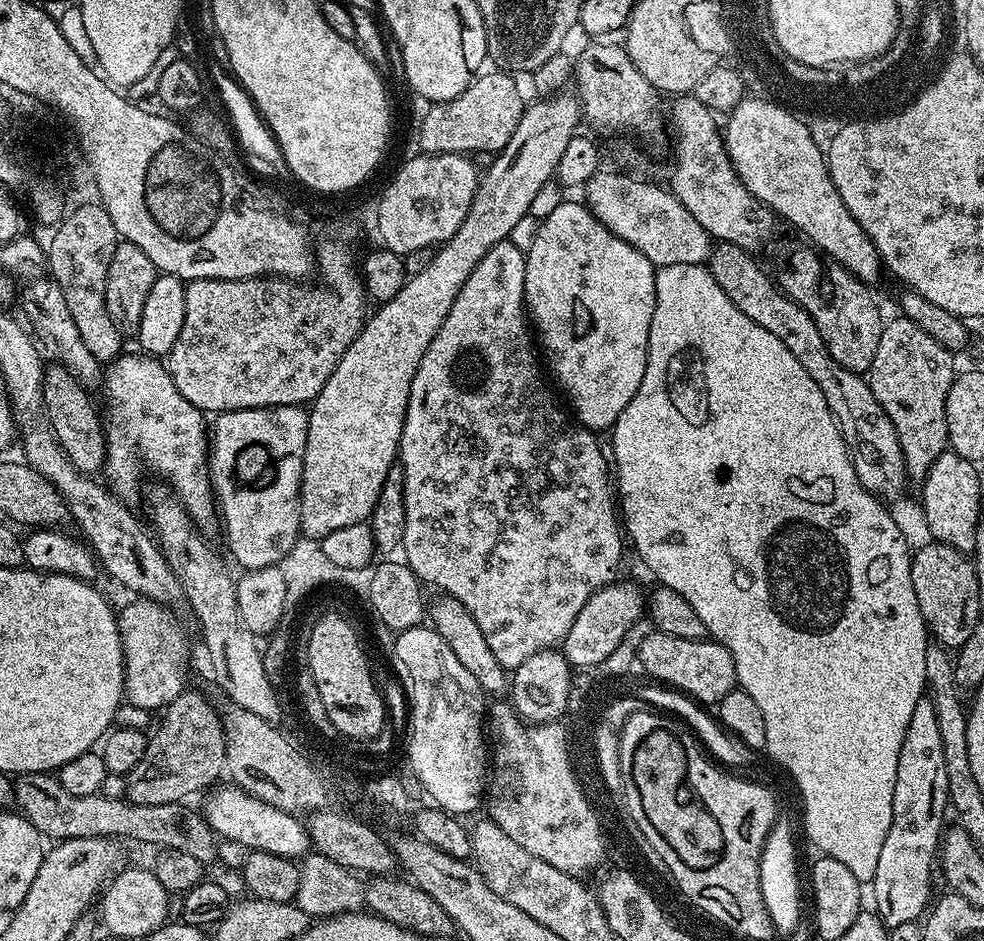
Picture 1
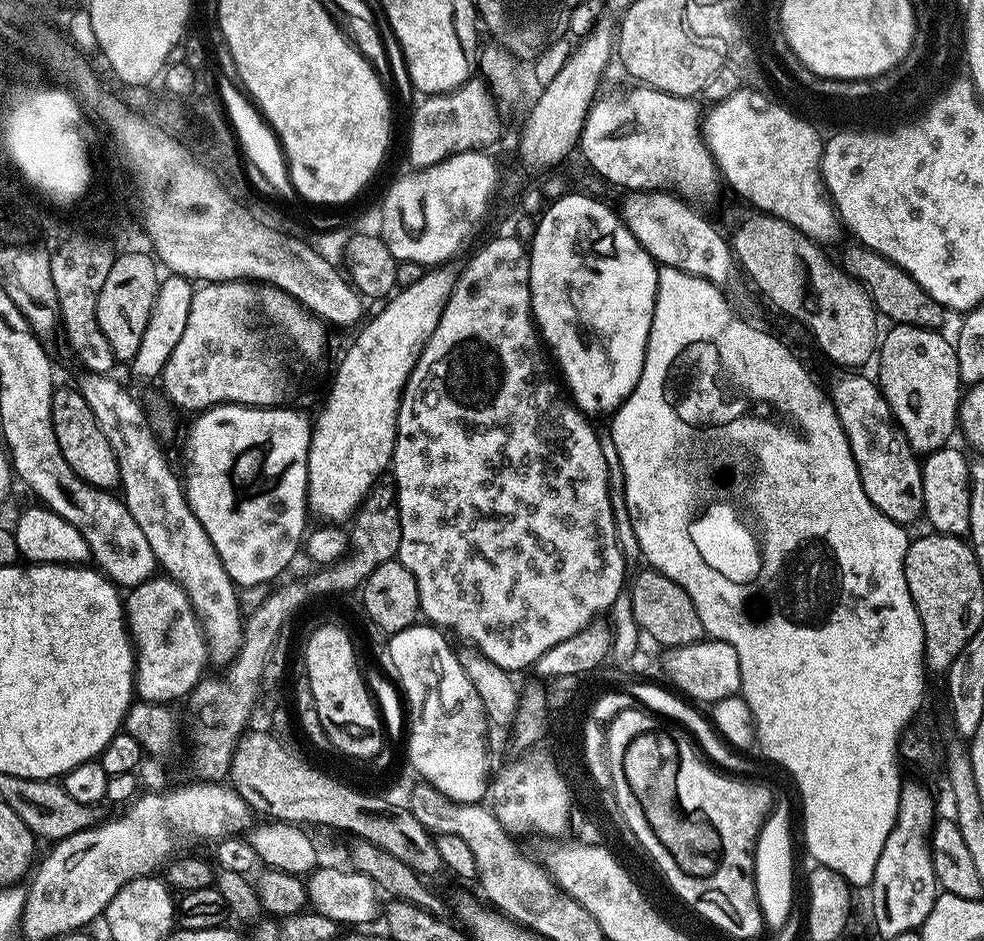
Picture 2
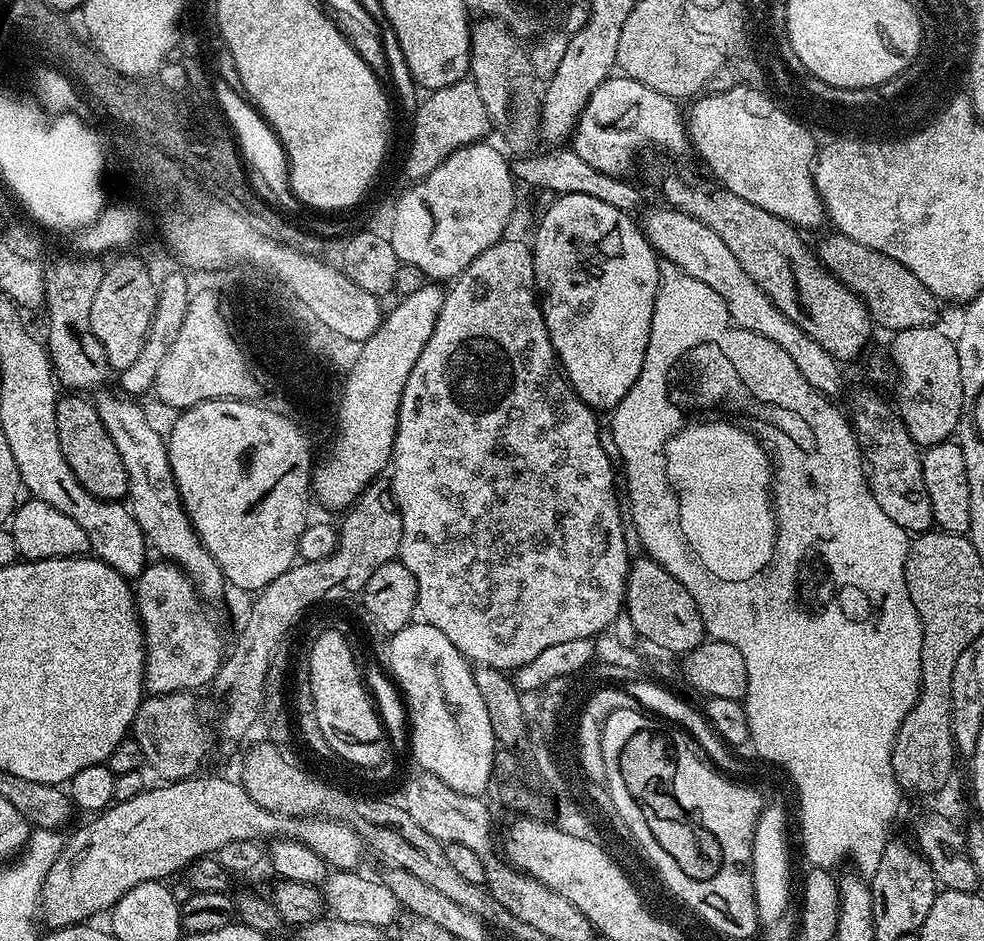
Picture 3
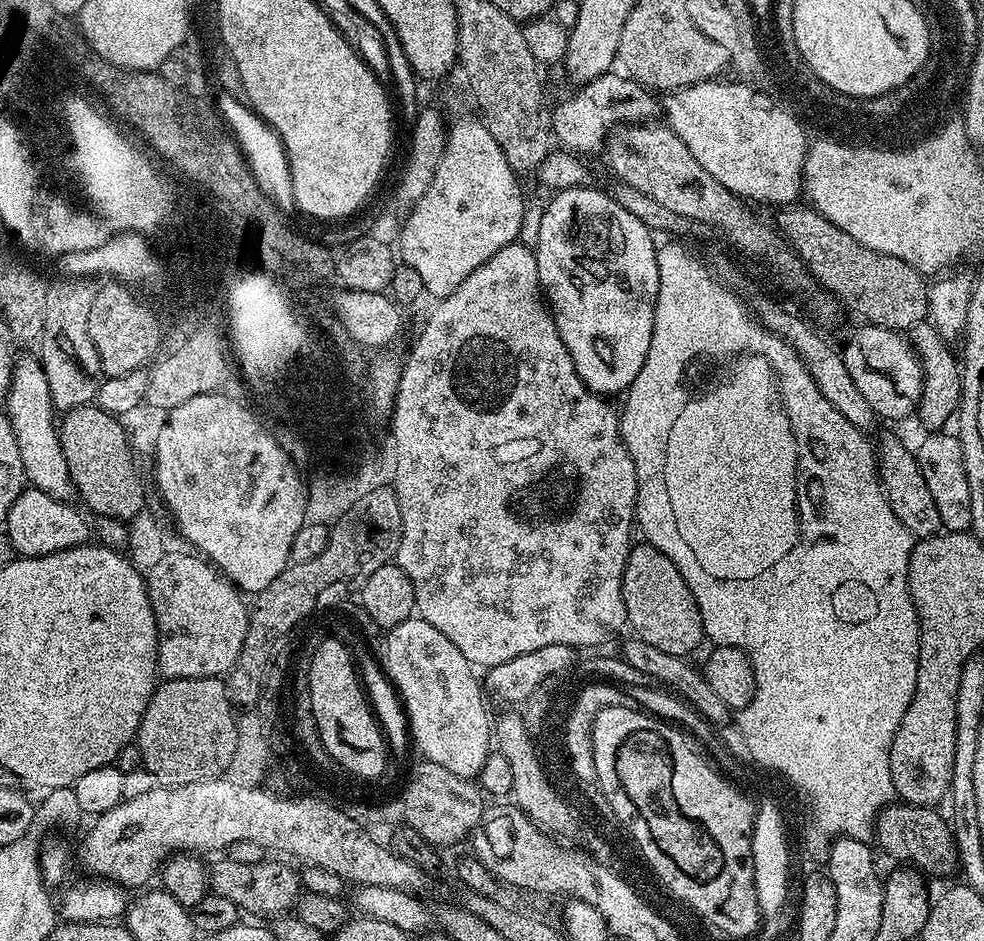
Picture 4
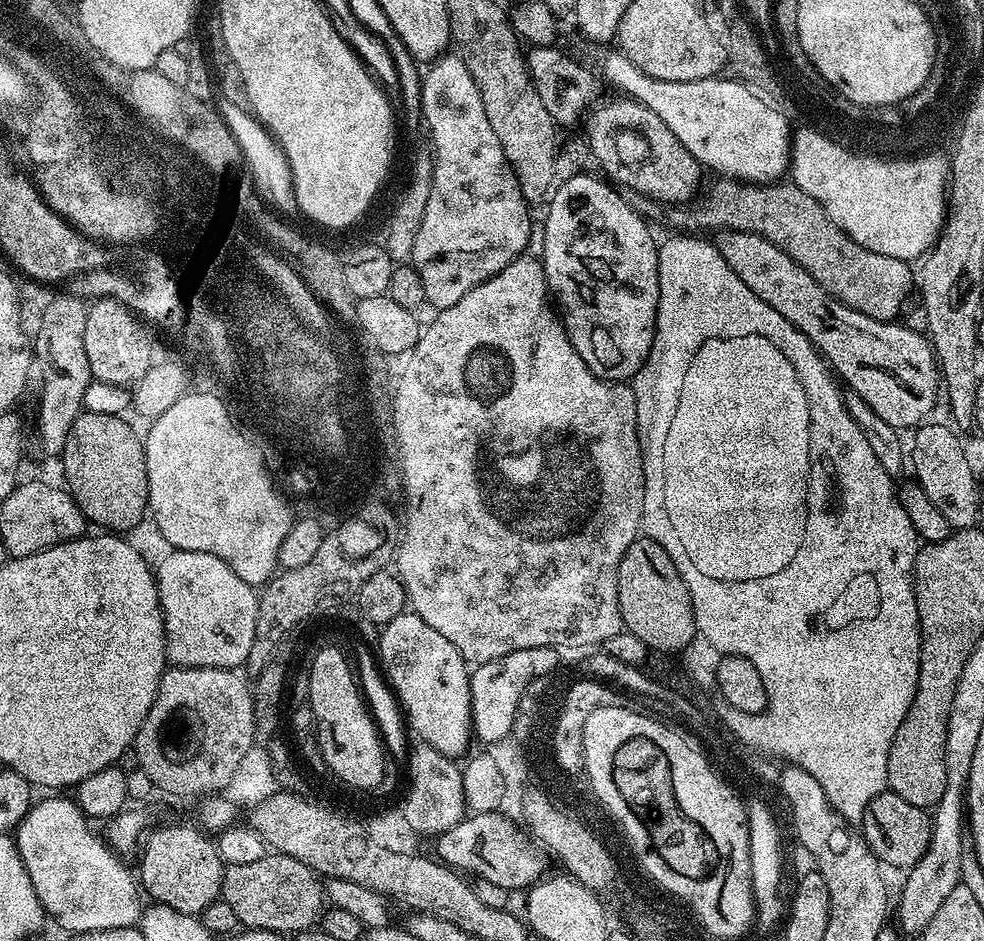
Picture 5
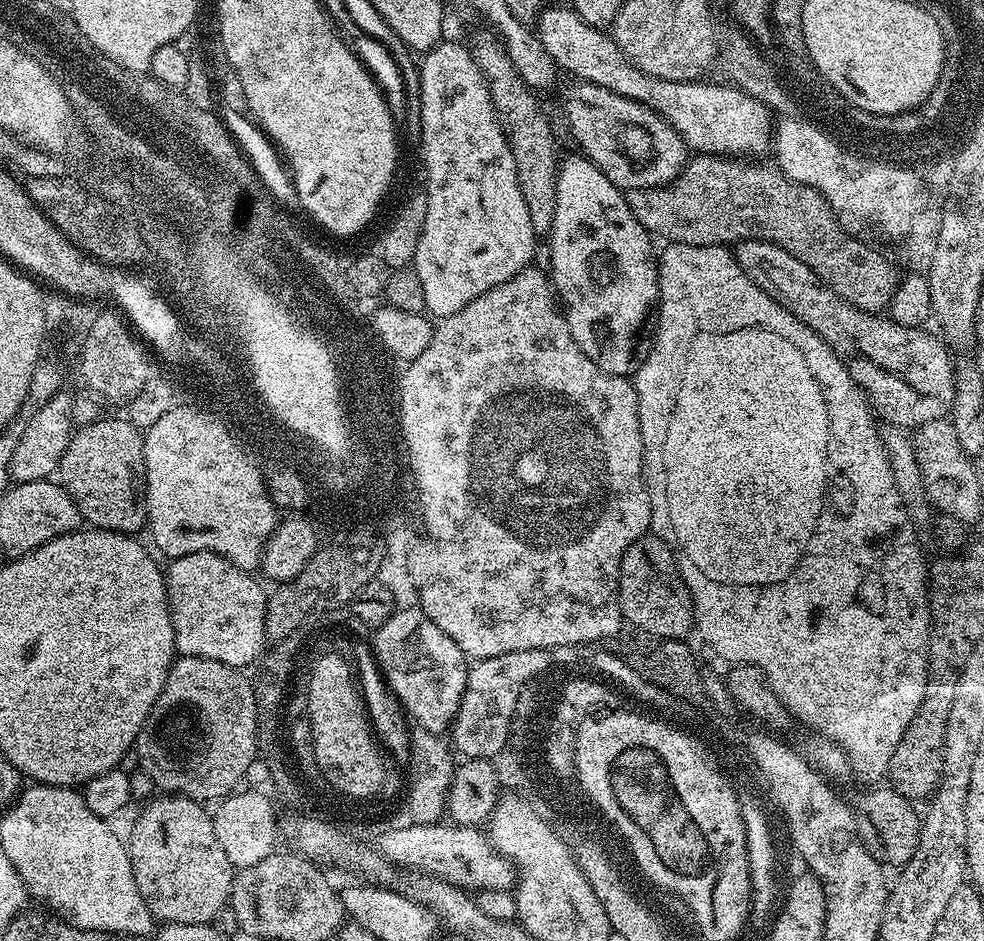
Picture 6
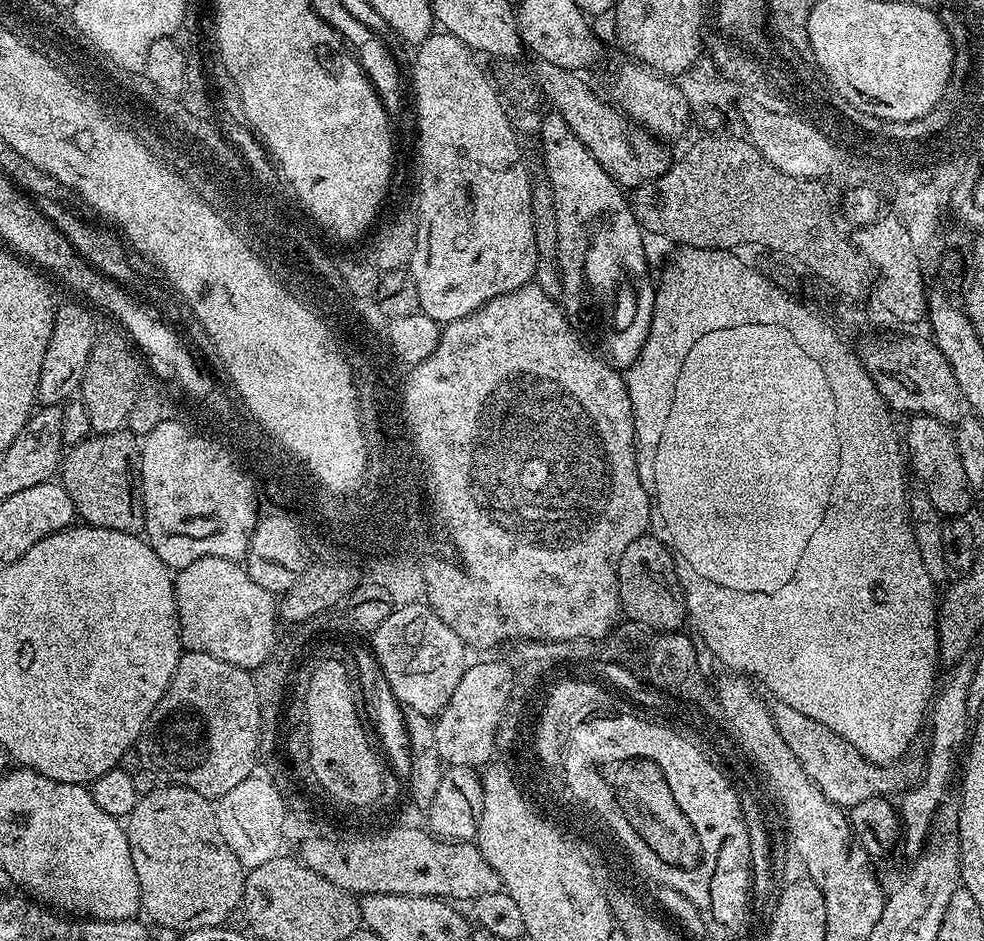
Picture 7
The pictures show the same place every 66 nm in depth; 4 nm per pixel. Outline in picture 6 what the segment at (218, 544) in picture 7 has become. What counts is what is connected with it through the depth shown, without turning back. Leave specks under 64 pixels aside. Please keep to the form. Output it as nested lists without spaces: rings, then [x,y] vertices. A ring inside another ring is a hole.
[[[175,406],[171,412],[161,416],[154,426],[146,429],[143,437],[148,507],[146,528],[152,531],[153,542],[168,558],[195,552],[213,552],[239,568],[259,569],[264,544],[278,523],[278,508],[269,495],[261,469],[247,456],[235,452],[232,440],[216,424],[211,411]]]

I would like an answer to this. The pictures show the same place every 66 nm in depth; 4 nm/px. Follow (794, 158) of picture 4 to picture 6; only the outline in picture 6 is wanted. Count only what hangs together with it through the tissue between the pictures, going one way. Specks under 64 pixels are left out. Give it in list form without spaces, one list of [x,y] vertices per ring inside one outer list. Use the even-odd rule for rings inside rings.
[[[551,6],[545,7],[541,11],[538,19],[534,24],[534,31],[536,37],[540,40],[540,45],[544,47],[546,52],[554,58],[557,67],[561,73],[569,72],[572,75],[572,78],[575,78],[577,81],[584,81],[586,83],[597,84],[600,87],[605,87],[607,90],[612,90],[614,94],[624,95],[628,99],[637,100],[638,103],[645,104],[645,106],[650,107],[658,115],[665,118],[668,121],[670,127],[676,131],[681,138],[684,140],[684,143],[693,153],[696,154],[707,154],[710,156],[738,156],[741,158],[756,158],[759,157],[759,152],[767,153],[769,151],[770,145],[772,143],[772,130],[774,127],[773,117],[768,117],[768,108],[763,104],[763,99],[749,96],[744,91],[741,91],[740,88],[733,86],[728,82],[719,82],[720,84],[700,84],[704,82],[697,82],[696,80],[663,80],[662,78],[654,78],[650,74],[646,74],[642,69],[634,67],[629,60],[624,57],[622,50],[617,46],[615,40],[612,39],[611,35],[603,27],[591,24],[582,19],[581,16],[576,12],[576,9],[571,6],[565,6],[565,8],[551,8]]]

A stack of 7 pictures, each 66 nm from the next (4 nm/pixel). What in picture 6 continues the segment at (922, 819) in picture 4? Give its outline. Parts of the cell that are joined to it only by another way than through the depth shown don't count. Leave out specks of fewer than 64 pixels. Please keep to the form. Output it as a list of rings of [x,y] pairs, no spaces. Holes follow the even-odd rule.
[[[880,786],[869,787],[872,789],[860,801],[855,801],[856,829],[862,838],[862,846],[866,846],[866,850],[881,866],[903,866],[918,846],[921,813],[913,801],[902,798],[902,794],[895,792],[891,786],[876,787]]]

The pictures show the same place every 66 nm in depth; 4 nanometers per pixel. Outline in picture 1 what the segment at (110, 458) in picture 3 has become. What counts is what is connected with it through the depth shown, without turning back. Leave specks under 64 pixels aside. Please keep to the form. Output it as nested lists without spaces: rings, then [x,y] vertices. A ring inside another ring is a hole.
[[[48,366],[44,370],[44,410],[48,425],[56,436],[60,449],[81,474],[96,474],[104,467],[104,429],[102,416],[96,413],[92,400],[88,397],[89,389],[74,378],[66,369]]]

